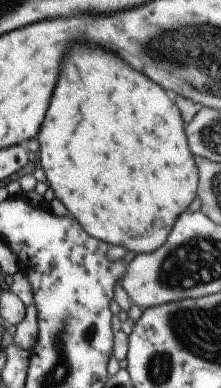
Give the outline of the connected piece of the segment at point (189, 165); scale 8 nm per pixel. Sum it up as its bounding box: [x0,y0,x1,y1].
[35,44,196,254]

